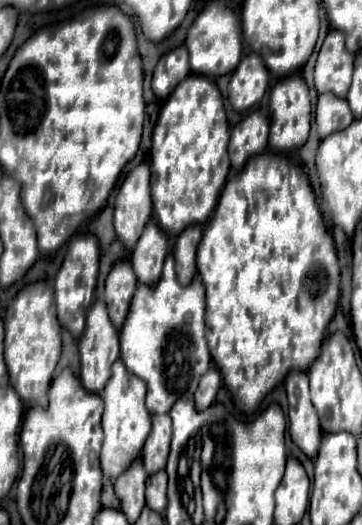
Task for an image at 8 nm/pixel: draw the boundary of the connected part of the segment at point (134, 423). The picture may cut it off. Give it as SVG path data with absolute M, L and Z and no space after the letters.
M116 360L112 364L112 376L106 382L104 390L100 392L106 408L102 416L102 430L104 430L104 444L102 444L102 470L104 476L114 480L118 472L126 470L126 464L134 460L134 456L140 456L142 444L150 432L150 414L144 406L144 396L146 396L146 384L128 372L128 368L122 364L122 360Z

